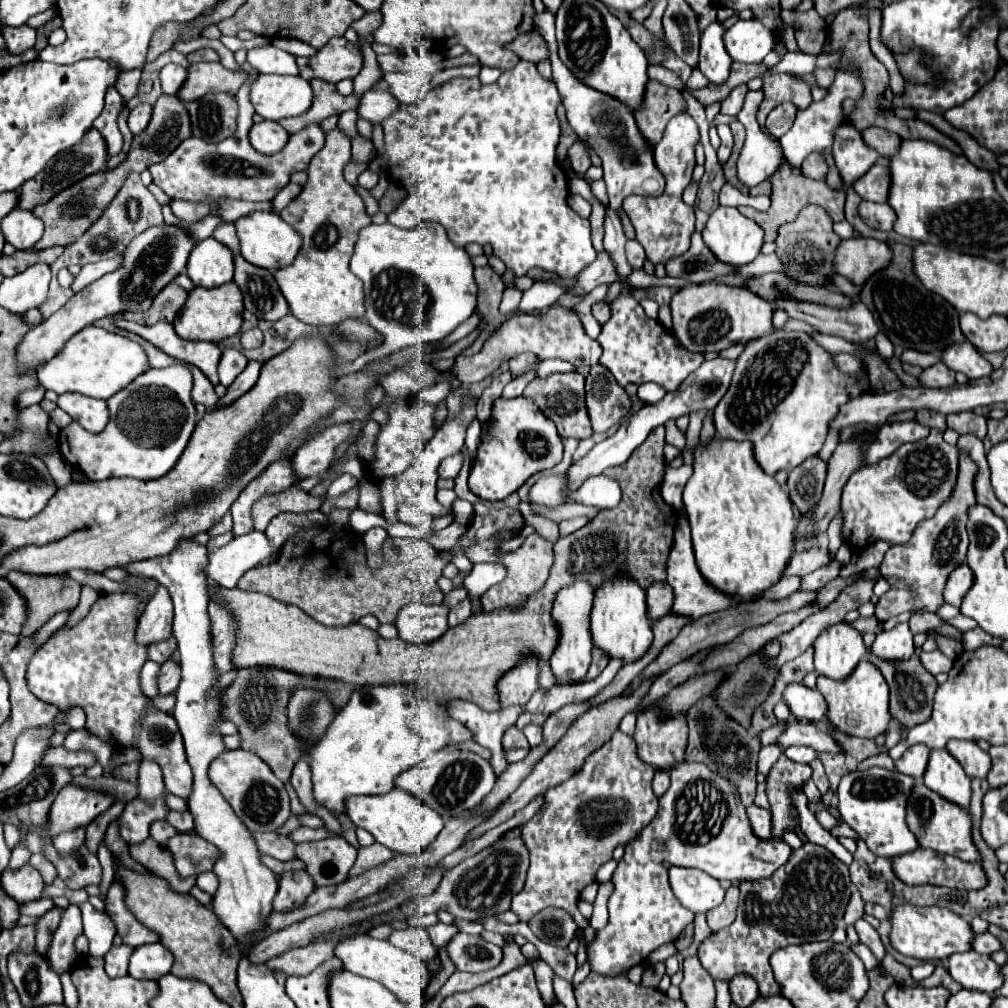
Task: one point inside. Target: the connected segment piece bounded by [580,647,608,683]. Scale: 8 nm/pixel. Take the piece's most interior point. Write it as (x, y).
(599, 661)

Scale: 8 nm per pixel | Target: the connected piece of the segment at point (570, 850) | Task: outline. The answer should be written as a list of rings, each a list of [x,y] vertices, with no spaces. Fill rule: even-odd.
[[[616,731],[608,743],[604,743],[586,759],[584,767],[572,779],[544,791],[542,809],[536,813],[534,819],[520,825],[520,837],[530,855],[530,869],[524,889],[516,893],[516,897],[512,897],[510,905],[510,911],[514,911],[520,921],[530,921],[546,907],[562,907],[574,917],[578,927],[588,927],[588,919],[584,919],[576,909],[576,899],[580,891],[596,879],[600,865],[612,859],[614,847],[626,845],[642,827],[646,827],[654,819],[658,811],[658,797],[652,791],[652,777],[654,769],[648,763],[640,761],[634,739],[630,735],[624,735],[622,731]]]

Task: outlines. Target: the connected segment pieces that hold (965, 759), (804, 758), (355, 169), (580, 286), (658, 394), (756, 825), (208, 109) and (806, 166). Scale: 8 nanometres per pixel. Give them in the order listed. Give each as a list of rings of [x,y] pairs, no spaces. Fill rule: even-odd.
[[[948,741],[946,749],[958,759],[968,777],[988,777],[988,769],[992,769],[992,759],[974,741]]]
[[[788,747],[786,751],[786,757],[790,757],[792,761],[796,761],[796,763],[812,763],[816,757],[818,757],[818,753],[816,751],[812,751],[812,749],[808,749],[808,747]]]
[[[348,163],[346,165],[346,169],[344,169],[344,177],[346,177],[346,181],[350,183],[350,185],[356,185],[356,179],[358,179],[358,175],[366,169],[368,165],[356,165],[356,163]]]
[[[600,251],[598,257],[592,261],[592,265],[588,265],[584,271],[580,271],[578,281],[572,287],[572,291],[576,295],[590,293],[596,285],[600,285],[600,283],[614,283],[614,281],[618,281],[616,265],[612,265],[612,257],[608,257],[606,251]]]
[[[642,383],[638,387],[638,399],[642,403],[658,403],[664,399],[664,395],[666,391],[658,383]]]
[[[750,805],[746,811],[748,811],[748,817],[752,821],[754,835],[770,839],[772,837],[772,813],[770,813],[770,809],[764,809],[764,807],[758,807],[758,805]]]
[[[212,93],[212,95],[204,95],[196,101],[186,103],[186,109],[190,113],[192,119],[192,133],[204,141],[210,143],[218,143],[222,139],[232,137],[232,133],[236,131],[236,117],[238,117],[238,103],[236,97],[232,93]]]
[[[810,153],[802,163],[802,173],[812,179],[826,179],[826,163],[820,153]]]

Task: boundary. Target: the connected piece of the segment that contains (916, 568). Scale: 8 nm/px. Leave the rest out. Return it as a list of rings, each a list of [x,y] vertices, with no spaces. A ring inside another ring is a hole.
[[[960,455],[960,475],[954,487],[952,497],[938,509],[938,513],[922,521],[912,539],[904,545],[890,547],[880,563],[880,575],[890,583],[890,591],[884,593],[876,603],[876,619],[888,621],[900,613],[936,613],[940,605],[944,605],[944,585],[956,569],[956,565],[966,561],[968,551],[968,533],[966,533],[966,509],[976,503],[972,481],[976,475],[976,465],[966,457]]]

